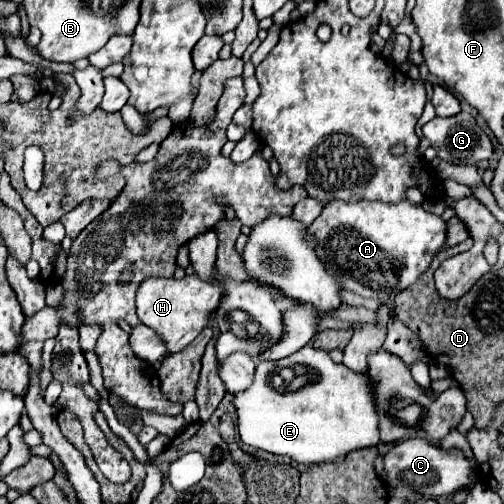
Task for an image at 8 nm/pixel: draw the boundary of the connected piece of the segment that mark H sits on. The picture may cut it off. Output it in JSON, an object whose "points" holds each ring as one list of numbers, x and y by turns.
{"points":[[187,276,183,280,175,278,149,278,139,286,137,292,137,316,141,324,155,330,155,334,165,342,167,354,175,354,189,346,199,332,209,324,213,308,219,304,219,286,213,282,203,282,199,276]]}

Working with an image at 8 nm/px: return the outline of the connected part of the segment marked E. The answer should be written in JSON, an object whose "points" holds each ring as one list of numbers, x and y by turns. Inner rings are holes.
{"points":[[309,346,289,358,277,362,259,362,251,388,233,394,237,410,237,430,241,442,265,452,289,456,303,464,333,462,359,448,379,444,377,412,373,404,373,386,367,374,357,374,343,364,335,364,329,354],[285,366,307,366,315,370,317,380,295,392,277,392,269,384,269,376]]}

